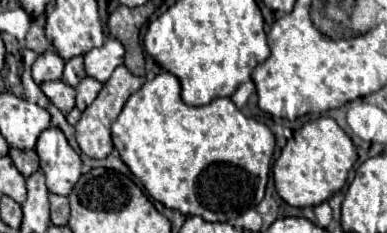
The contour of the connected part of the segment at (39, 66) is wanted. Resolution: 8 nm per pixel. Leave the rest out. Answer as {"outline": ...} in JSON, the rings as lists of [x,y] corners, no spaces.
{"outline":[[[48,48],[46,52],[42,52],[38,56],[38,60],[34,62],[32,66],[32,76],[38,84],[46,82],[46,80],[58,80],[62,78],[62,70],[64,70],[64,60],[62,56],[54,50],[54,48]]]}

